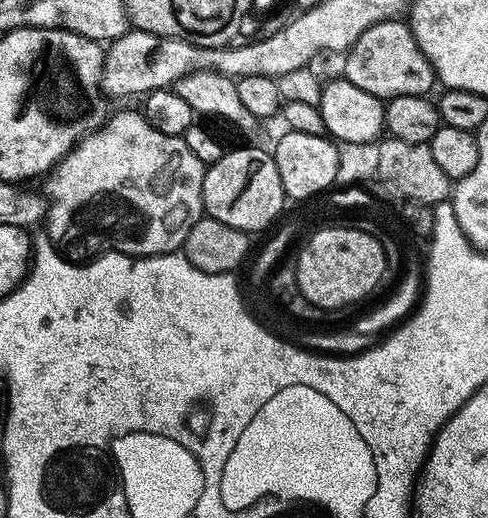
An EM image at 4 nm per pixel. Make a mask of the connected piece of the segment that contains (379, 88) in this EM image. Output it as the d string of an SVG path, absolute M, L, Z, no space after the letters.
M401 19L382 20L374 24L345 53L346 72L344 79L360 90L385 102L393 96L425 96L436 84L434 68L420 50L409 23Z

